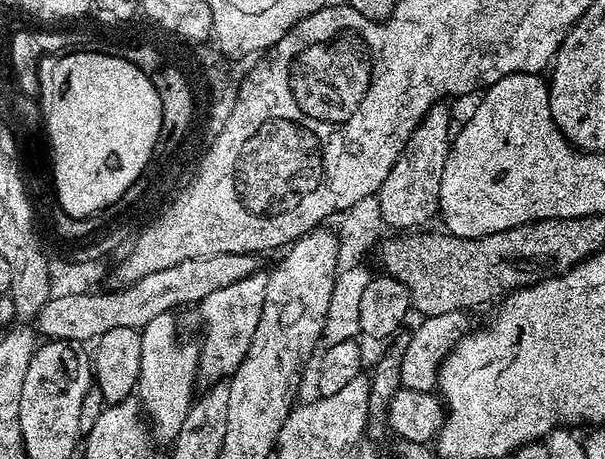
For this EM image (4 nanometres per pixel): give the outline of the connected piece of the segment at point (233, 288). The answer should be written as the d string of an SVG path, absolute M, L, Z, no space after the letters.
M262 271L253 272L247 278L239 279L230 286L223 286L200 301L198 310L203 324L203 340L199 342L198 373L209 382L217 382L233 375L255 336L259 314L262 313L263 301L266 298L268 275Z

